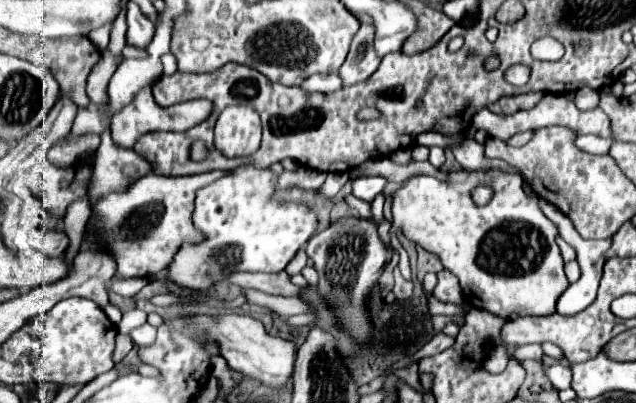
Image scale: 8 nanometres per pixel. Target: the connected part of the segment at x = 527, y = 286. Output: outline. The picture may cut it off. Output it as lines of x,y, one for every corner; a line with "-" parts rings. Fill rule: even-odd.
498,169
492,171
450,171
450,183
438,181
426,173
414,173
400,189
390,193
392,197
392,231
402,229
408,239
424,249
440,255
442,265
452,271
462,285
464,303
476,309
486,309
504,321
518,317
536,317
556,313
558,297
568,289
564,275
564,259
554,241
558,227
540,211
538,199
528,197
522,191
520,175
508,175
-
470,177
482,177
482,183
494,187
494,197
486,205
474,205
470,199

